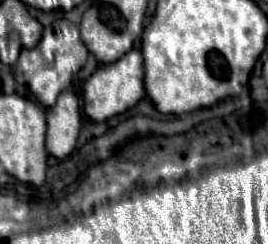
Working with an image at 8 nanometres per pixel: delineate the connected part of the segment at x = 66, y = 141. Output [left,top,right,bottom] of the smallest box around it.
[46,89,82,159]

